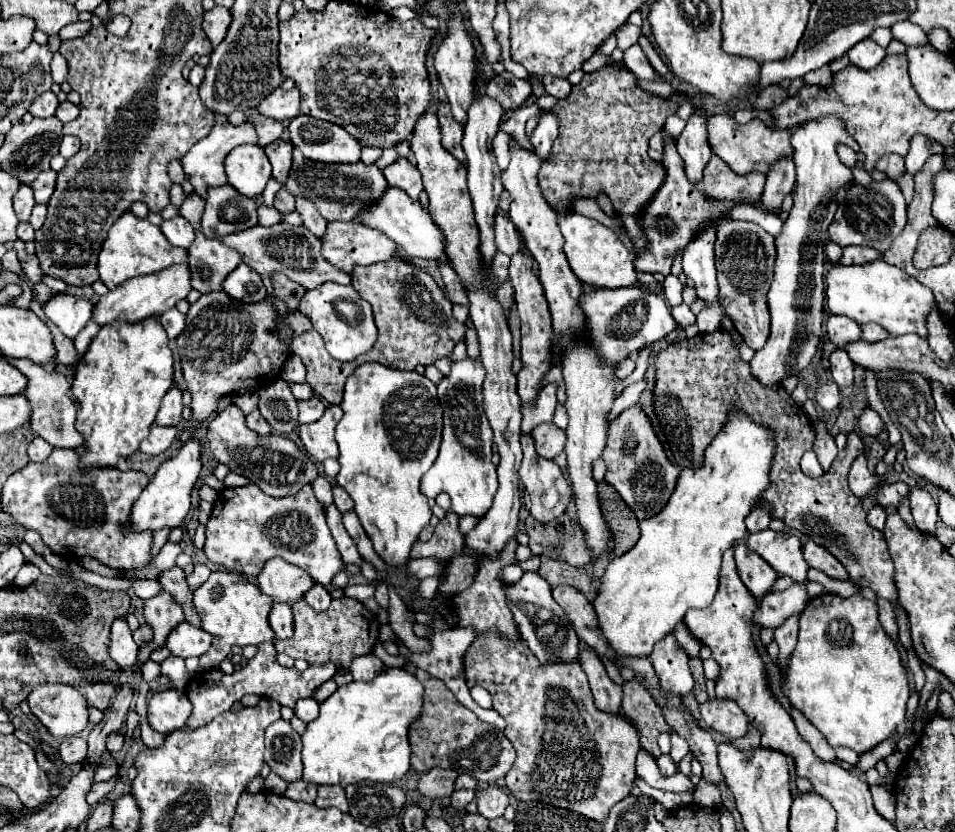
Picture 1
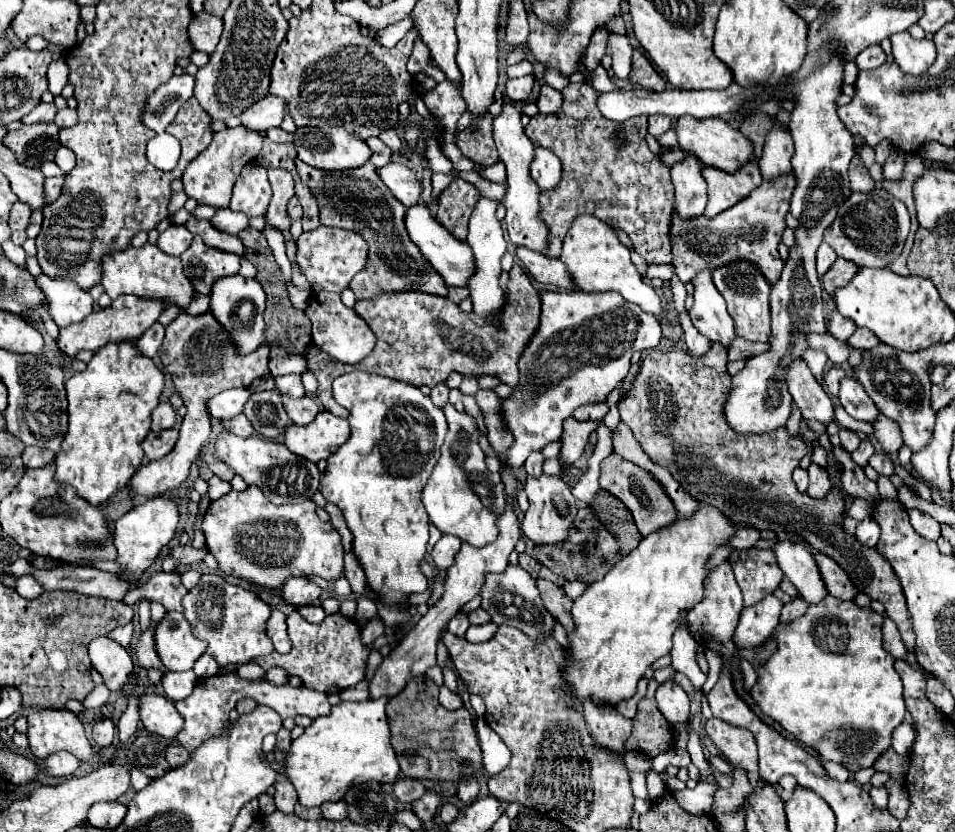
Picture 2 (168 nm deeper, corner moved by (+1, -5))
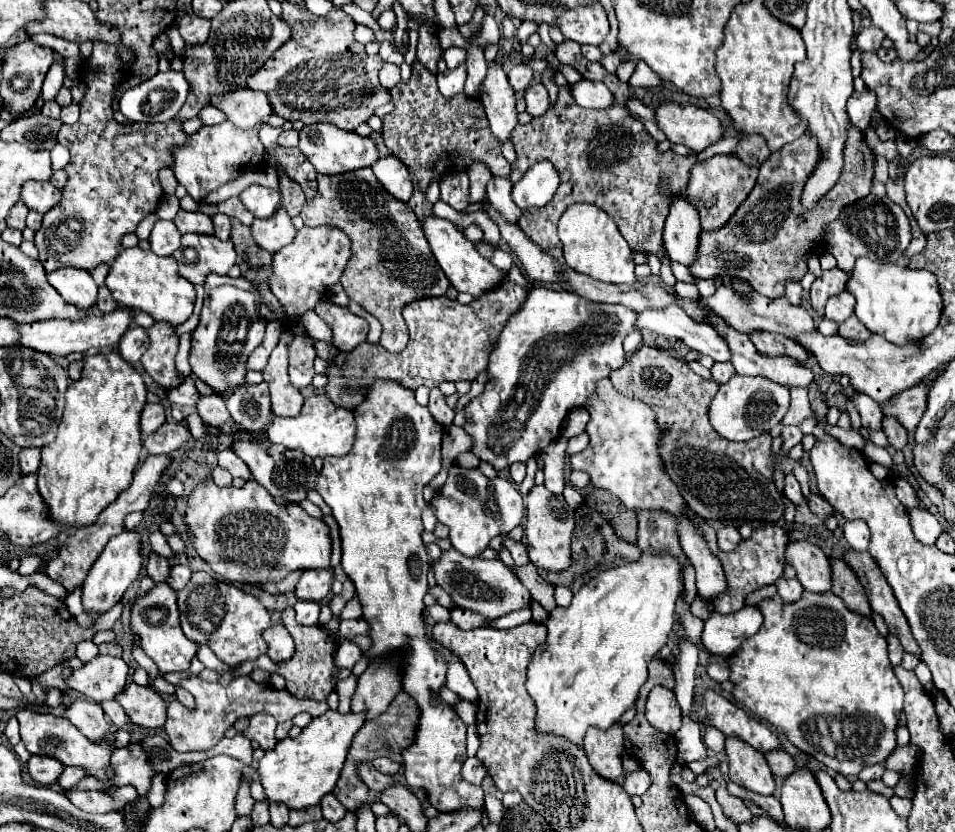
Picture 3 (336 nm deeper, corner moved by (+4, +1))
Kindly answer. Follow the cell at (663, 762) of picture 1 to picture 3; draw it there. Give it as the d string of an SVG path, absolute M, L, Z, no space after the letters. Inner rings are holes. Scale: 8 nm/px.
M638 769L624 777L624 789L630 795L644 795L650 789L650 783L652 783L652 779L644 769Z

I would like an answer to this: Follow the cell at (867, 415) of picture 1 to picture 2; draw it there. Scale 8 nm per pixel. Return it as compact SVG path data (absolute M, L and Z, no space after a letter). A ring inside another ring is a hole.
M879 415L879 419L873 423L873 427L875 427L875 439L879 441L879 445L885 453L893 455L903 447L901 429L897 427L897 423L893 423L893 419Z

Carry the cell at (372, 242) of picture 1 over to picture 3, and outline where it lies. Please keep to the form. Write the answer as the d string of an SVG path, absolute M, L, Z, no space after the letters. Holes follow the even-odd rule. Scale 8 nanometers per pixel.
M330 225L302 227L290 245L274 253L274 273L270 277L270 289L278 297L280 305L296 317L300 317L308 309L314 309L328 287L340 281L342 271L352 257L350 247L350 237L342 229Z

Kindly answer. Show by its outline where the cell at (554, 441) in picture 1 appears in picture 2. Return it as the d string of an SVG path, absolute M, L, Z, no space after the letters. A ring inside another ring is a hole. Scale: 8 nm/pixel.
M541 451L531 453L531 455L527 457L525 465L523 465L527 477L537 477L537 475L541 475L541 465L543 465L543 455L541 455Z

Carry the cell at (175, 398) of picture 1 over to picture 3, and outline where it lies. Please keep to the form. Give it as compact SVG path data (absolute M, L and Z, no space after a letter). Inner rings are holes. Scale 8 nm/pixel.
M146 403L144 411L142 411L142 419L140 419L140 429L142 435L154 433L162 423L166 421L166 413L164 407L160 403Z

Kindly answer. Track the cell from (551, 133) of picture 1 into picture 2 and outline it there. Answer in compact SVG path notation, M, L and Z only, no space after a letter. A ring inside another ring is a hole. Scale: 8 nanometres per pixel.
M537 147L529 175L541 191L549 191L561 181L561 161L549 149Z

